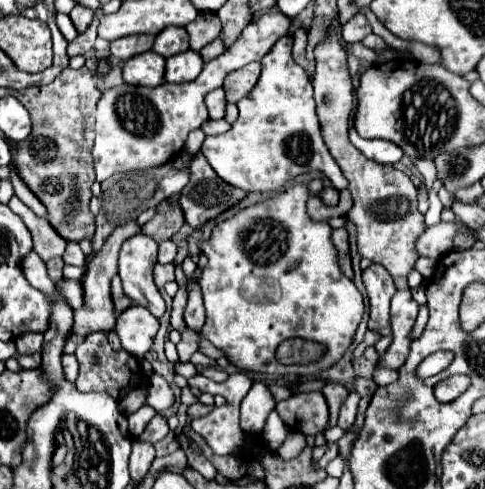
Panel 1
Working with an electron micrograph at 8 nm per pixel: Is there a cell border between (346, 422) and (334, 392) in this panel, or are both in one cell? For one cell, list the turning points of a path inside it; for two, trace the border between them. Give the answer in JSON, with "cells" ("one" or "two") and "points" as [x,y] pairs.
{"cells":"two","points":[[337,424],[341,405],[343,405],[343,403],[347,400],[350,391]]}

